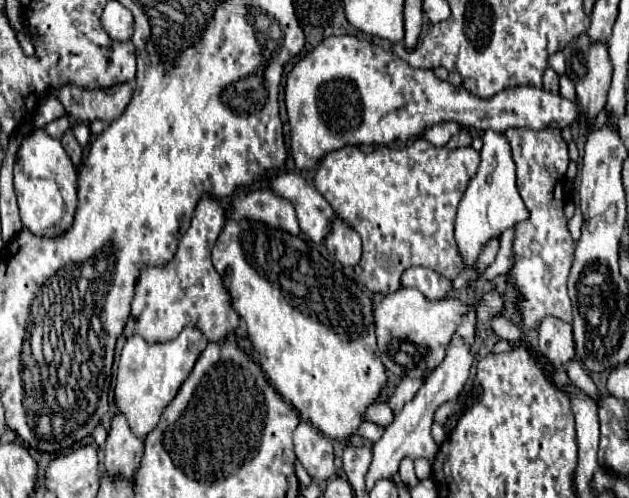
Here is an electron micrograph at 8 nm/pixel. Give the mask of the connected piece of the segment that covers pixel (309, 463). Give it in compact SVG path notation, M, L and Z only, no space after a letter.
M301 421L293 433L297 461L307 469L313 481L329 479L335 473L333 465L333 443L321 435L307 421Z

